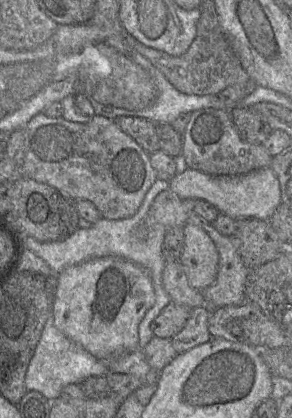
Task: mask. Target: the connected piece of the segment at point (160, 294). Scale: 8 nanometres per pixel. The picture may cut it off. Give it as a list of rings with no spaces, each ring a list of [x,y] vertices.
[[[157,178],[147,191],[139,209],[134,215],[122,219],[107,219],[101,217],[90,228],[78,228],[65,240],[40,242],[33,237],[24,237],[25,247],[45,260],[55,274],[58,274],[69,266],[100,257],[118,257],[145,267],[149,271],[152,279],[155,303],[146,312],[138,326],[138,349],[142,350],[154,337],[150,328],[151,322],[159,315],[161,310],[171,302],[171,299],[162,284],[162,274],[165,266],[163,241],[167,227],[162,224],[155,224],[146,231],[146,234],[144,234],[143,231],[139,231],[139,225],[145,220],[154,198],[161,191],[168,188],[169,182]]]

